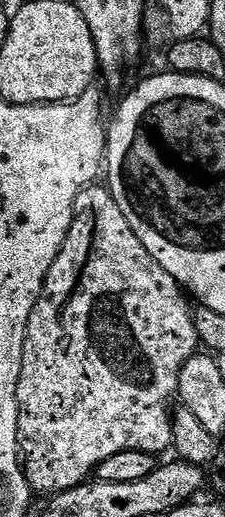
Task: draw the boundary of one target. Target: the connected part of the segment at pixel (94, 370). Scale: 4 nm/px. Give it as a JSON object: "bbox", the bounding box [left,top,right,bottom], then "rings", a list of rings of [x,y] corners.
{"bbox":[18,184,202,498],"rings":[[[100,184],[89,185],[80,192],[75,199],[74,214],[71,228],[67,232],[66,242],[62,250],[56,255],[54,265],[47,272],[46,282],[43,284],[43,292],[35,304],[30,316],[25,340],[25,354],[23,355],[22,376],[18,384],[18,402],[21,406],[21,417],[18,420],[18,438],[20,439],[20,454],[24,476],[29,482],[33,493],[41,492],[44,498],[56,497],[60,492],[68,491],[85,483],[93,475],[100,464],[106,462],[112,455],[116,455],[124,449],[131,449],[134,442],[124,433],[124,428],[164,428],[170,424],[170,410],[160,400],[173,399],[178,393],[178,378],[182,374],[182,366],[197,355],[198,345],[202,336],[198,331],[198,320],[192,317],[192,308],[189,297],[186,295],[180,283],[142,246],[138,234],[126,222],[126,214],[122,214],[122,206],[114,202],[111,192]]]}

